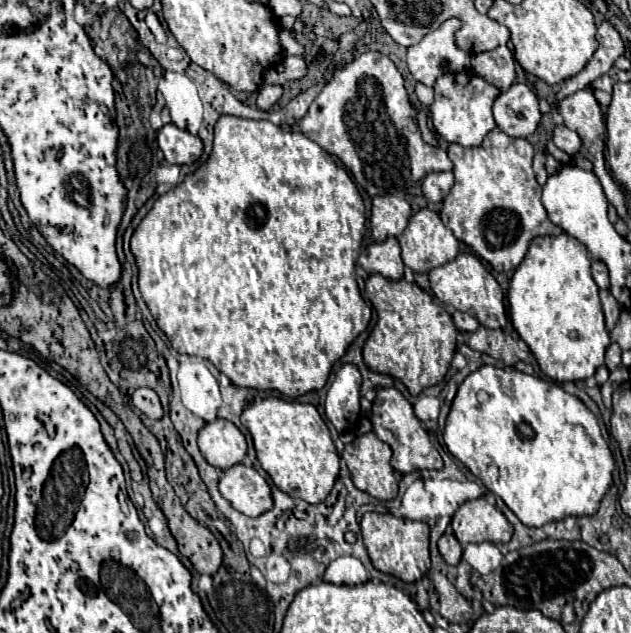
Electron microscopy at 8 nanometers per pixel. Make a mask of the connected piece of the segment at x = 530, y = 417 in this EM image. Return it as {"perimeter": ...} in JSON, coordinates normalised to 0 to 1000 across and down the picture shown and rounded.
{"perimeter":[[[765,577],[727,608],[708,659],[702,697],[708,709],[753,754],[762,750],[765,766],[794,785],[838,833],[861,833],[864,826],[895,820],[899,814],[940,814],[968,766],[975,738],[965,703],[952,690],[949,668],[921,630],[895,621],[873,602],[826,589],[816,580],[791,583]]]}

